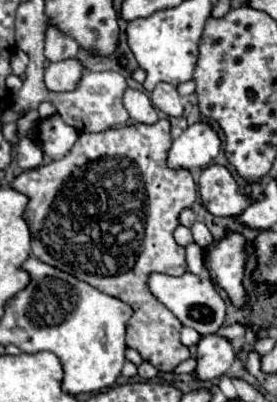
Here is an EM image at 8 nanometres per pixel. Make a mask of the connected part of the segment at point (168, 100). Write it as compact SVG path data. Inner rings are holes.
M166 82L158 84L152 90L152 104L158 110L162 110L166 116L182 116L182 112L184 112L178 90L172 84L166 84Z

